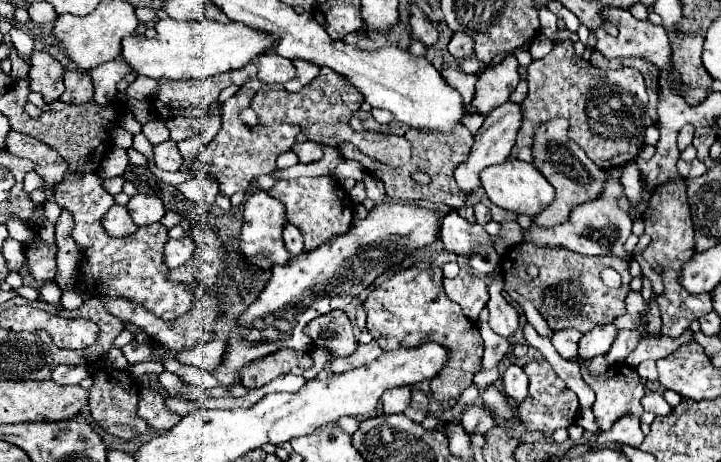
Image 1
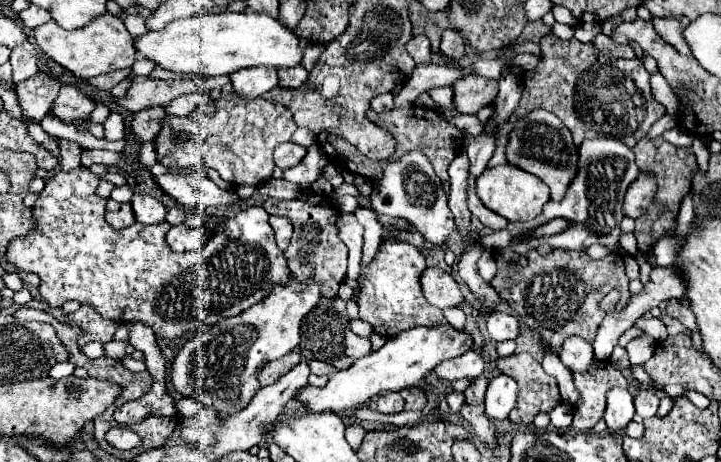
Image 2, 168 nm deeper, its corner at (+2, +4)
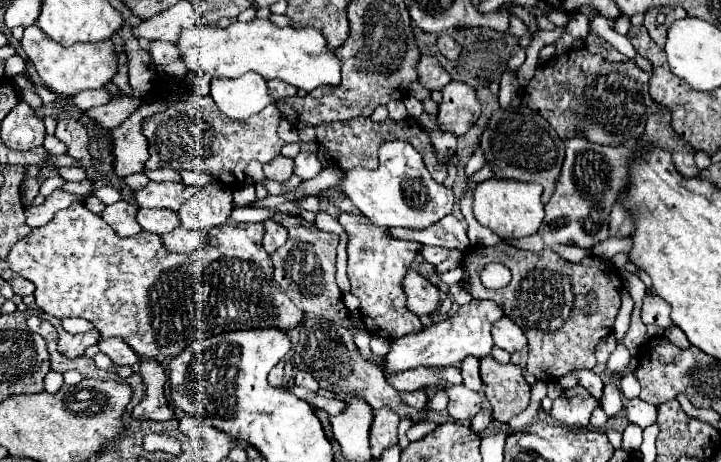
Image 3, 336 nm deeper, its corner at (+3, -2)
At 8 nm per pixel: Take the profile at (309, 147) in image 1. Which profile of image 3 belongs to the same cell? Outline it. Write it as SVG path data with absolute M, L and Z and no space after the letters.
M276 156L268 164L264 164L264 174L270 180L284 182L284 180L288 180L292 176L292 168L294 168L294 160L284 158L284 156Z

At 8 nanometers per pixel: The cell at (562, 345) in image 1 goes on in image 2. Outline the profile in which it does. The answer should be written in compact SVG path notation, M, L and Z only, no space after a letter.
M569 336L561 348L561 362L571 370L585 370L591 364L593 346L579 336Z

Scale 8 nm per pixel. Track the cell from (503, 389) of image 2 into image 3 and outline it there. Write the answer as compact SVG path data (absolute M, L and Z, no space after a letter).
M480 412L480 414L476 414L476 416L472 418L472 422L470 422L470 432L476 434L476 436L480 436L492 422L494 422L494 420L492 420L492 414Z

